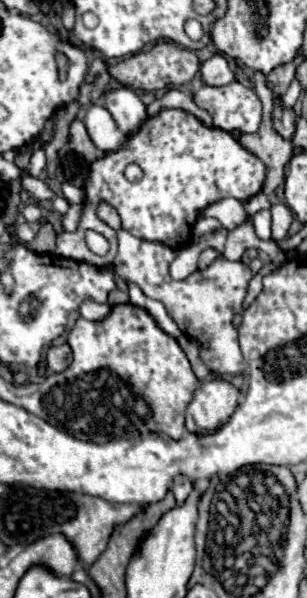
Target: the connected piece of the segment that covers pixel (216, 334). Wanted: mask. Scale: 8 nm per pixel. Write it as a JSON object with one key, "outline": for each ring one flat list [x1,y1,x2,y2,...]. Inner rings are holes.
{"outline":[[102,203,98,207,98,215,118,231,118,255,112,263,112,269,118,277,126,281,134,281,146,297,158,299,164,303,168,315,178,323,178,327,194,339,202,347,202,361,204,365,216,373,216,375,238,375,248,369,244,357,242,357,242,369,240,369,240,347,238,347,238,331,232,325,232,317,236,313,242,313,242,303,246,297,248,281,252,279,252,271,242,261,228,261,222,255,214,259,206,269,198,269,196,273,188,275,182,281,174,281,168,275,168,267,172,259,176,257,176,251,168,245,144,241,120,227,118,213]]}

